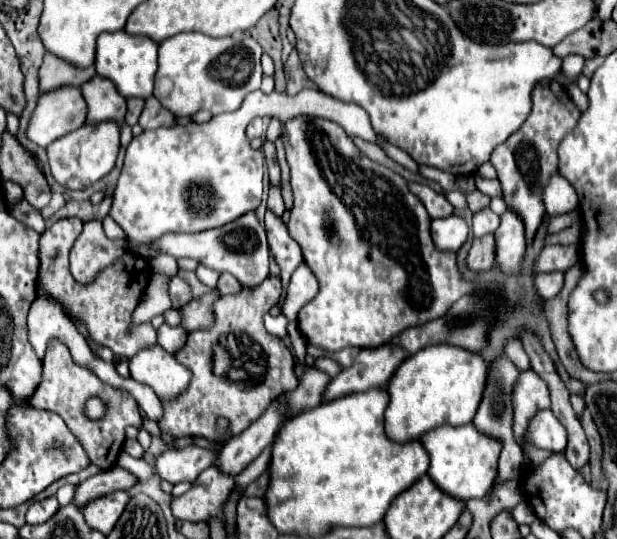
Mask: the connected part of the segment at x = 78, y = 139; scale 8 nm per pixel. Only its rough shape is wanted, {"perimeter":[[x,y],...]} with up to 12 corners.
{"perimeter":[[84,124],[46,150],[56,182],[84,190],[114,168],[120,128]]}

